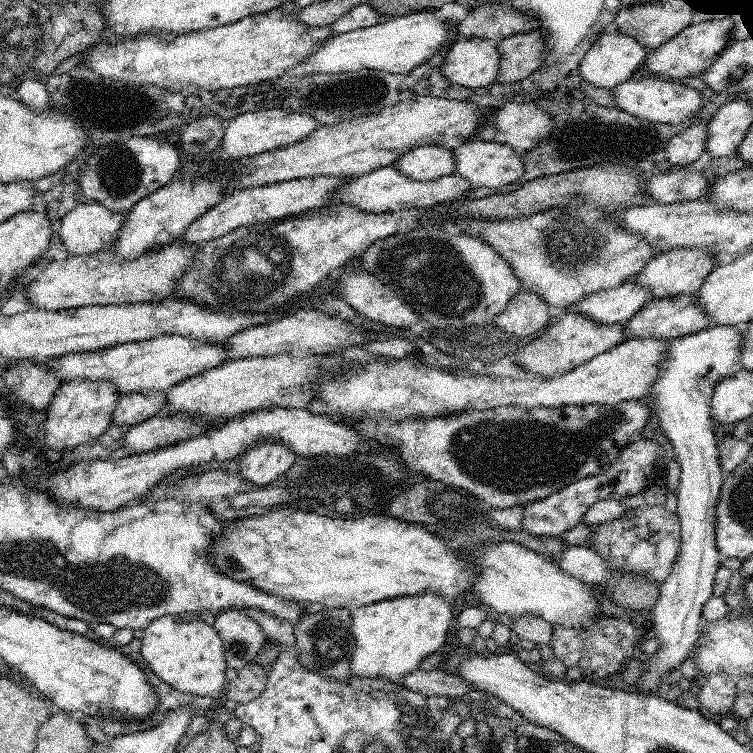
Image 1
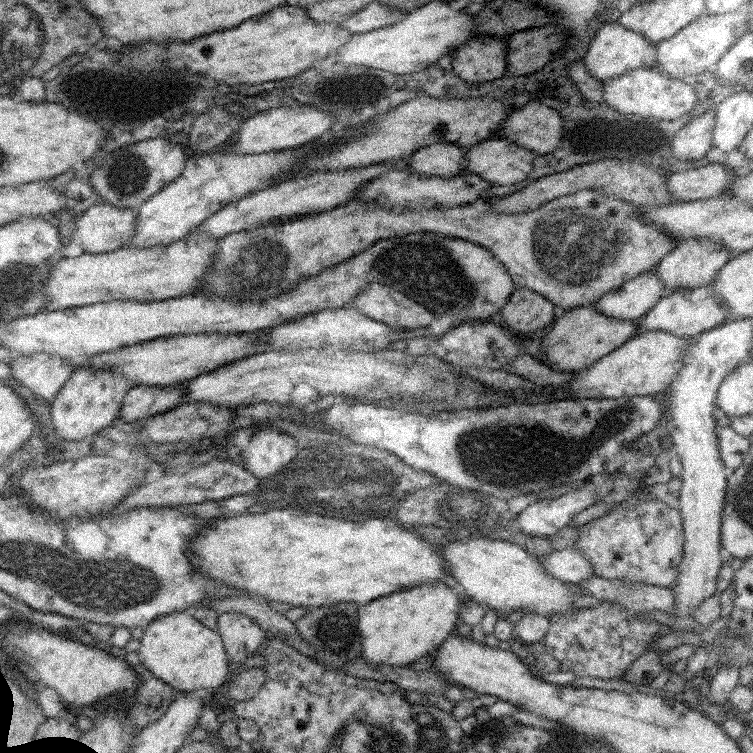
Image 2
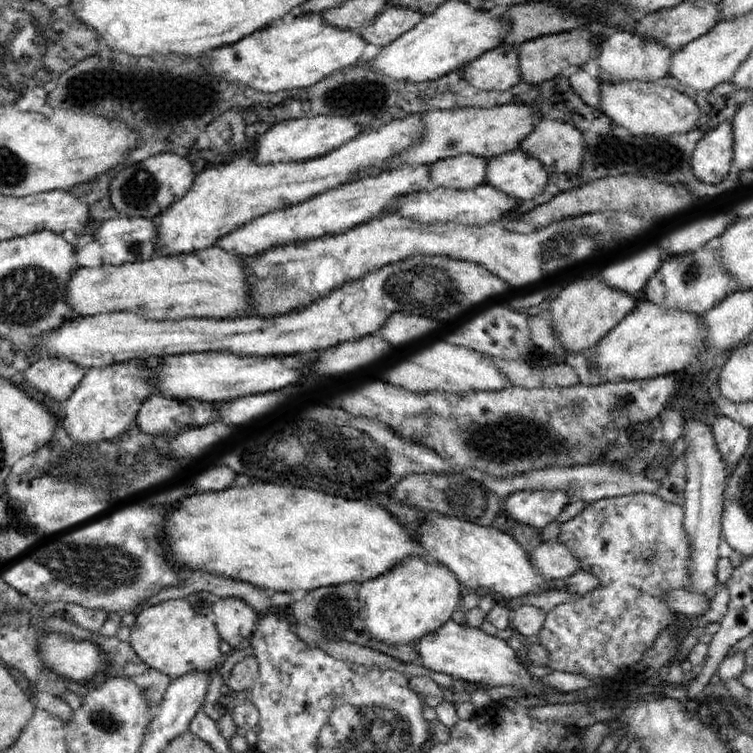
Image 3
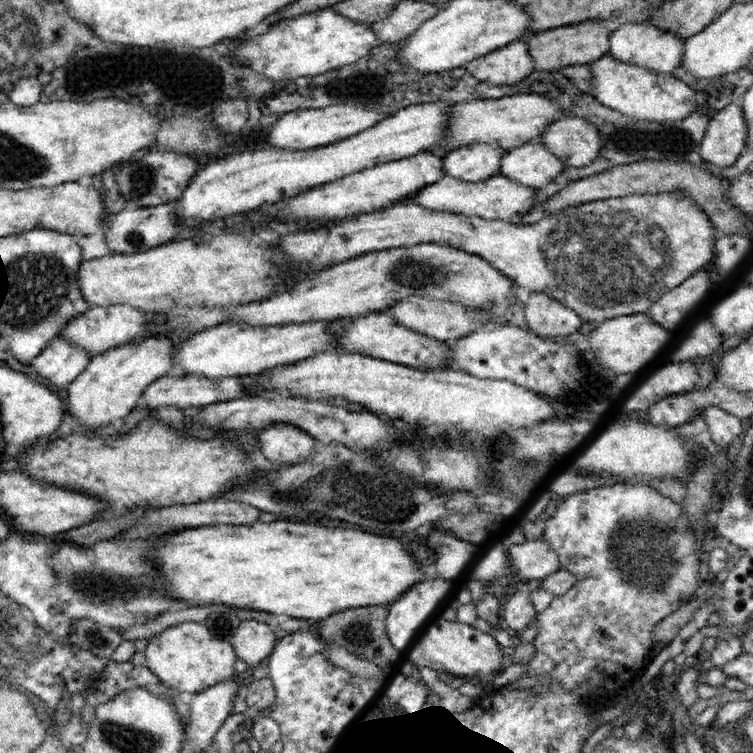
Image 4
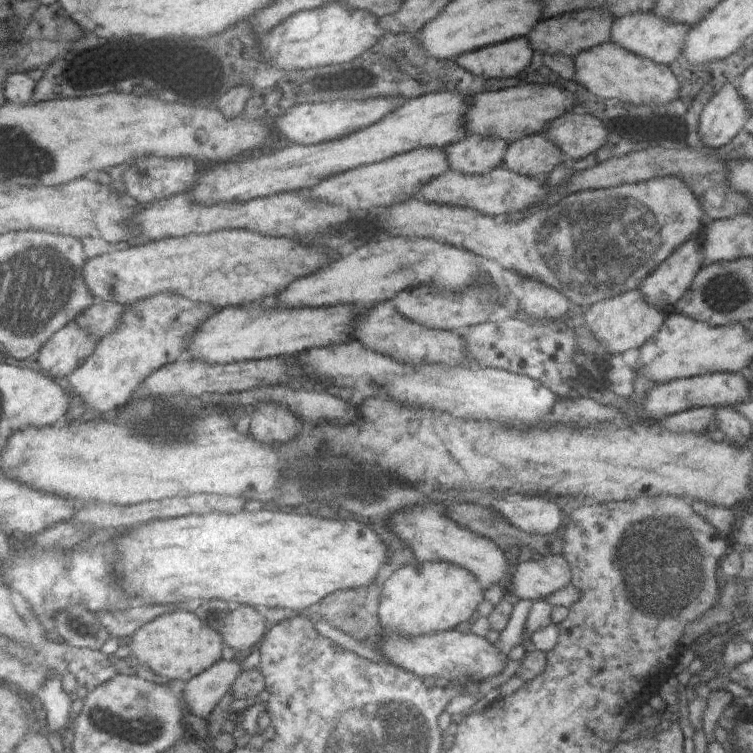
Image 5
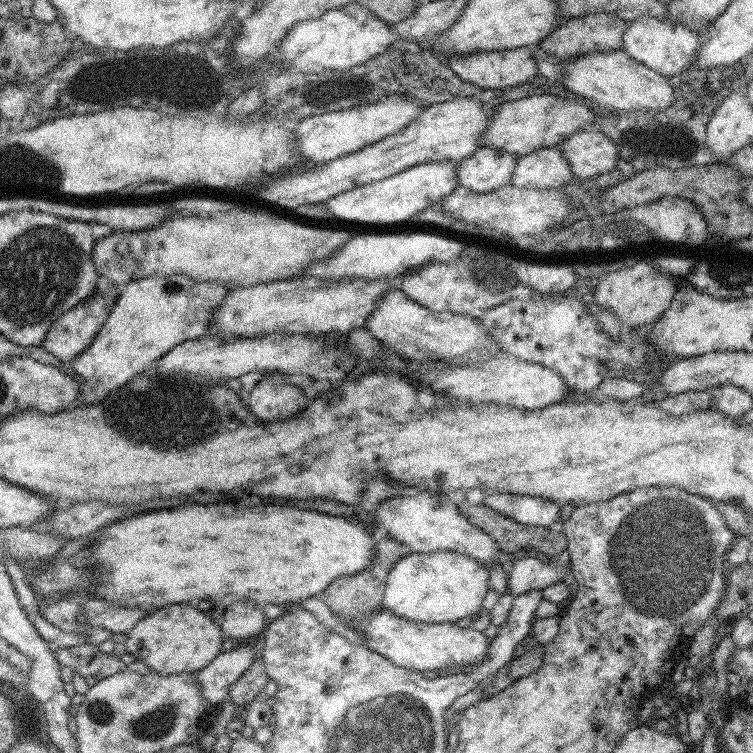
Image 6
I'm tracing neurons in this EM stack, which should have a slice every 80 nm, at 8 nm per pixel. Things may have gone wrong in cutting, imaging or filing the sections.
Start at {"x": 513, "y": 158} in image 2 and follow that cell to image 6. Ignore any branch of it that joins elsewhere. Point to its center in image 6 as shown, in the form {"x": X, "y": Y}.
{"x": 544, "y": 170}

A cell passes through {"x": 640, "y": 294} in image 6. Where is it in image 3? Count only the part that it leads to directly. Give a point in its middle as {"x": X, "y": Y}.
{"x": 582, "y": 314}

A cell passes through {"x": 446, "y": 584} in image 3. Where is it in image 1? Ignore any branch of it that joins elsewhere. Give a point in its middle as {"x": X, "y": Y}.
{"x": 392, "y": 638}

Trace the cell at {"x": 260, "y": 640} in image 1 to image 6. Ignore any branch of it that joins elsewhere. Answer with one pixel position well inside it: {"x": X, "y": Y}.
{"x": 242, "y": 621}

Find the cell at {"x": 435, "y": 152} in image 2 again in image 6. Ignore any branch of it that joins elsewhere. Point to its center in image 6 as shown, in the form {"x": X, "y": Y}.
{"x": 486, "y": 170}

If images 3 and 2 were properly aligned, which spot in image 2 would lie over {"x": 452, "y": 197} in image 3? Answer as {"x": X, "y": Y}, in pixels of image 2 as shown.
{"x": 445, "y": 182}

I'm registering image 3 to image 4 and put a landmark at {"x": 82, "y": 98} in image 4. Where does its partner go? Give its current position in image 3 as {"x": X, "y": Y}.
{"x": 84, "y": 105}

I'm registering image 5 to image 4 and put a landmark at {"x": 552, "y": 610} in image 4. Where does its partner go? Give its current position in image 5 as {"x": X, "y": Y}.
{"x": 565, "y": 621}

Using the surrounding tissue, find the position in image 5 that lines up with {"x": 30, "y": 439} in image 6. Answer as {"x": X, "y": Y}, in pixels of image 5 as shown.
{"x": 30, "y": 445}

